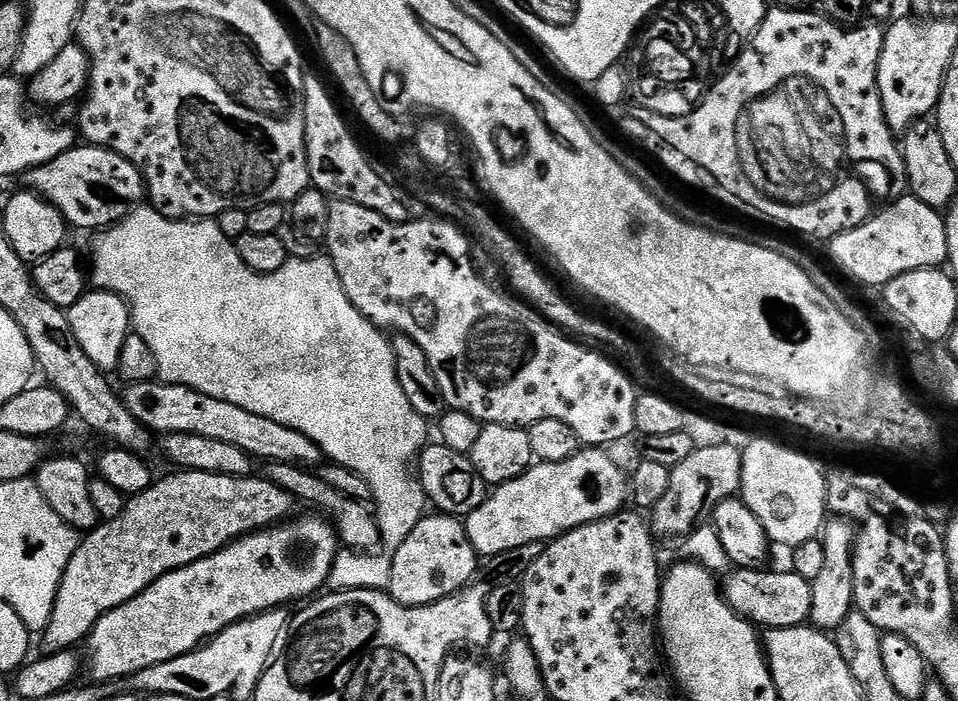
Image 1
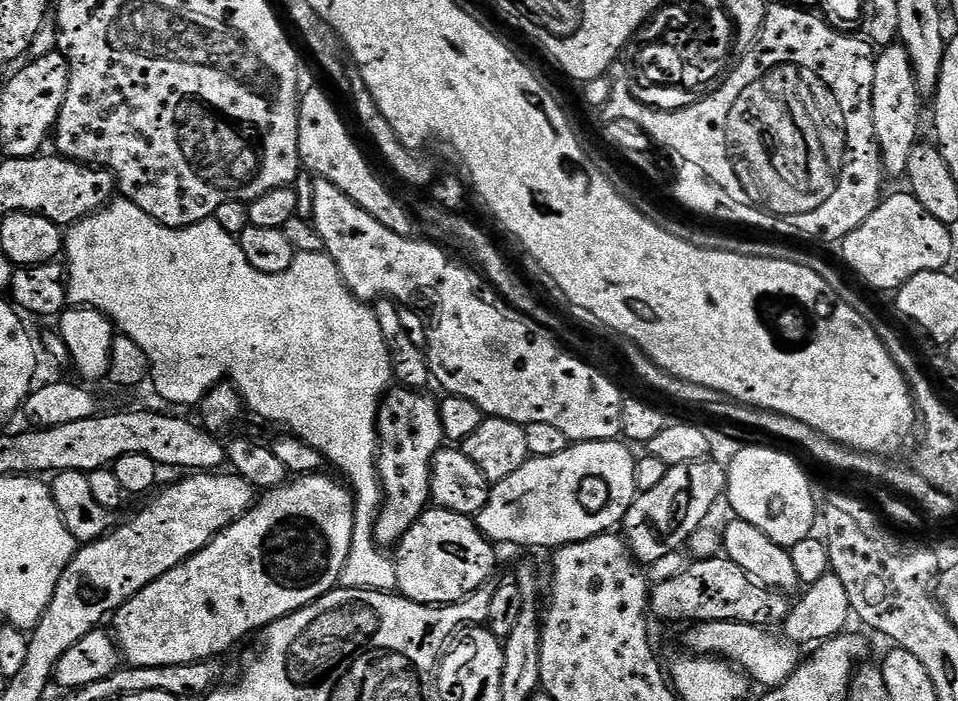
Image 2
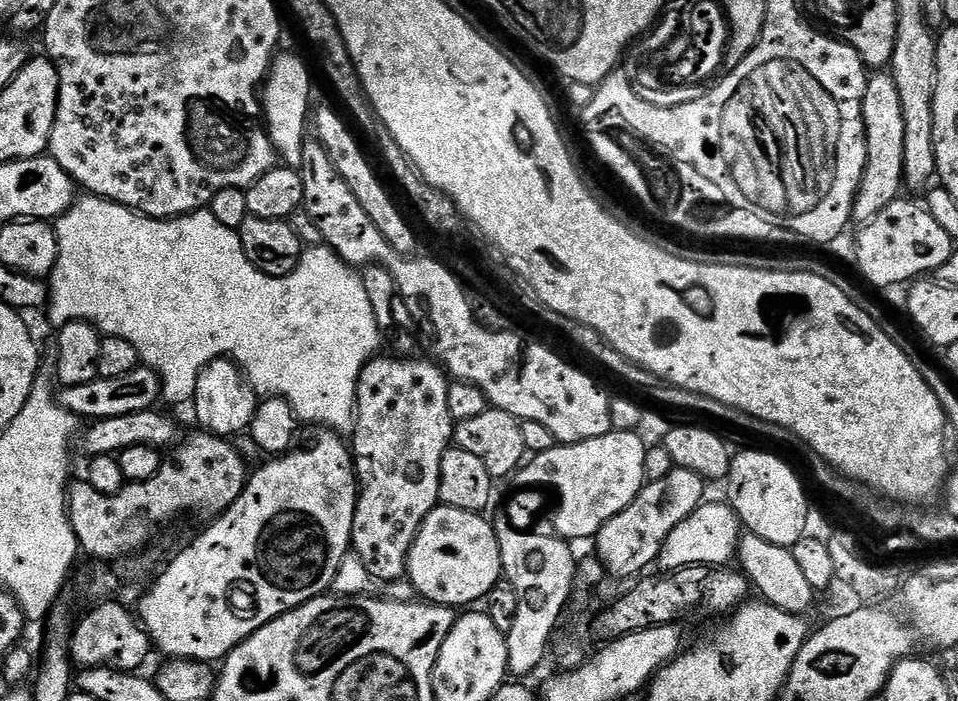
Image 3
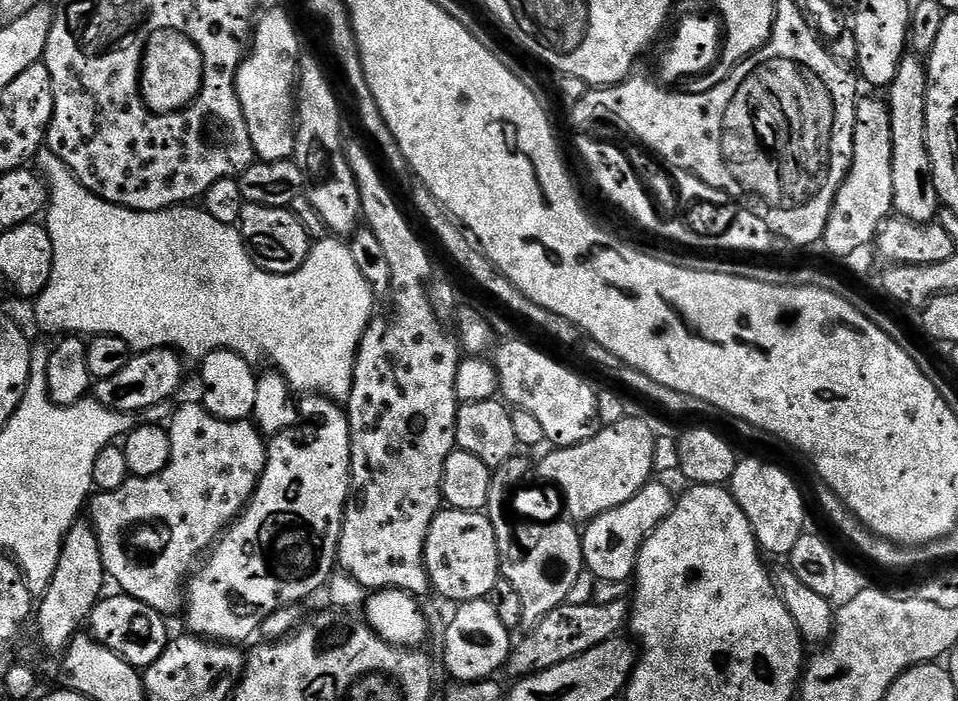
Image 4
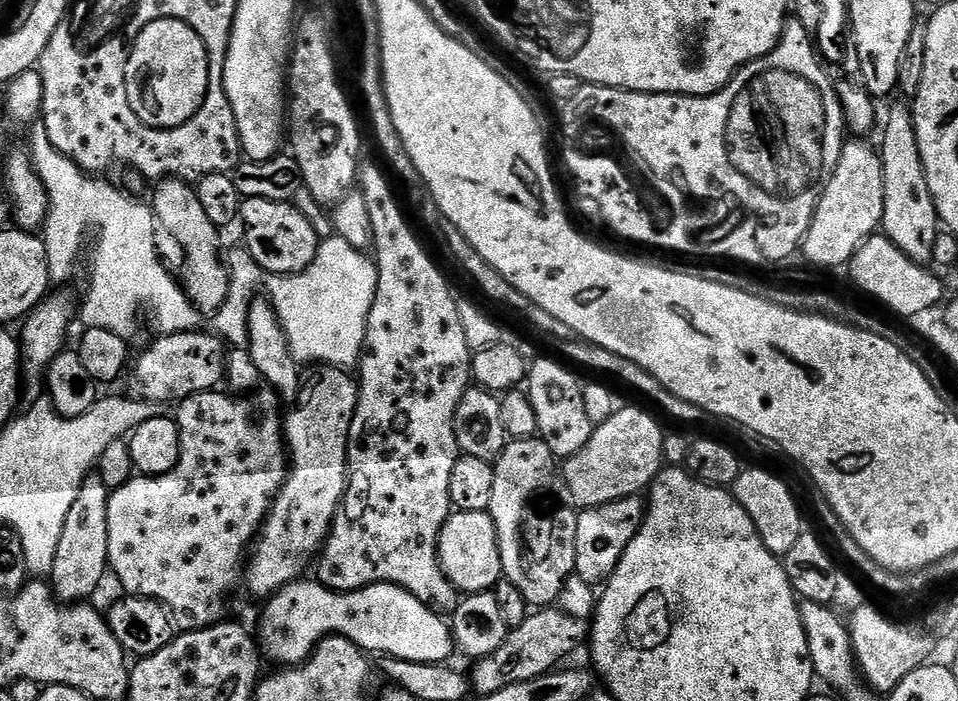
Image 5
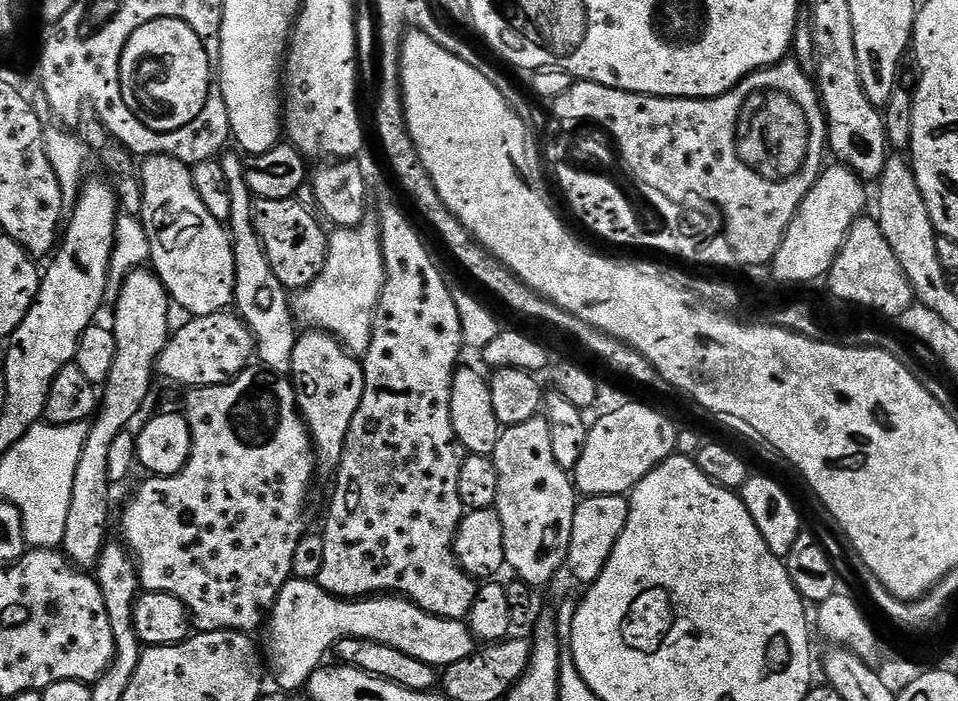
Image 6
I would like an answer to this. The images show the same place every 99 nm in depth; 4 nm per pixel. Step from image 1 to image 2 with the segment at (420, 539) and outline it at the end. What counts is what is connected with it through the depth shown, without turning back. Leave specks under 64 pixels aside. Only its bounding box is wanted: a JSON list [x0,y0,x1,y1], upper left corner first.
[394,507,496,604]

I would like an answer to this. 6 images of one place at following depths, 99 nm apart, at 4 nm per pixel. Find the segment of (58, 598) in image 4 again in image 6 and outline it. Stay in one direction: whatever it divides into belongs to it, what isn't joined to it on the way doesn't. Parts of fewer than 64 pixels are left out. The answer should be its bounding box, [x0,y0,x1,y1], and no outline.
[62,266,170,570]

